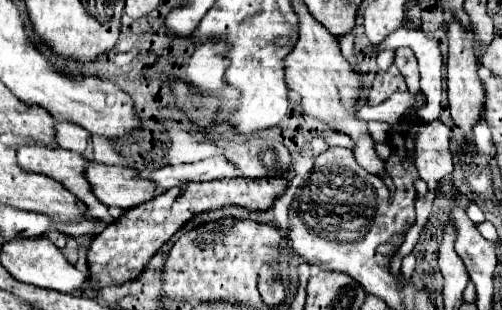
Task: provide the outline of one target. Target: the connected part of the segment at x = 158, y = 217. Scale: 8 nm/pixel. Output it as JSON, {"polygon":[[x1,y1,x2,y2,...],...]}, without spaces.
{"polygon":[[277,176,277,178,223,178,223,180,211,180,211,182,193,182,183,184,177,188,171,188,153,202,147,202,145,206,135,206,133,210,123,212,119,220,109,224,89,246,87,252,87,264,89,264,89,284,93,288,99,286,113,286,113,284,125,284,139,276,147,262,159,252,159,248,177,232,181,230,193,216,225,206,241,206,251,212,265,212,271,208,271,204,281,198,287,192,289,178]]}

